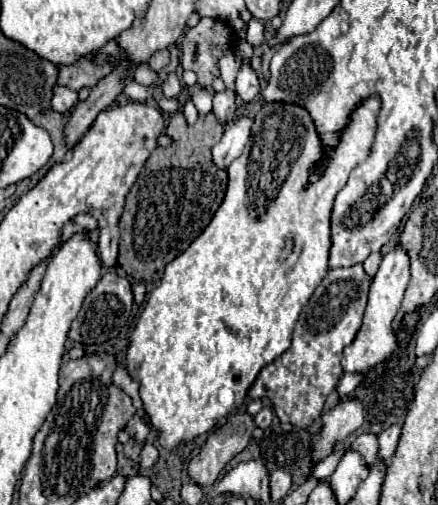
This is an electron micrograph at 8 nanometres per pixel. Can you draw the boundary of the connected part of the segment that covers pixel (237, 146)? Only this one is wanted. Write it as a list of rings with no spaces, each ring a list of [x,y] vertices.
[[[250,117],[236,119],[224,127],[222,139],[212,149],[212,157],[218,167],[226,169],[236,157],[240,157],[240,153],[244,151],[246,143],[250,139],[250,127],[252,127]]]

